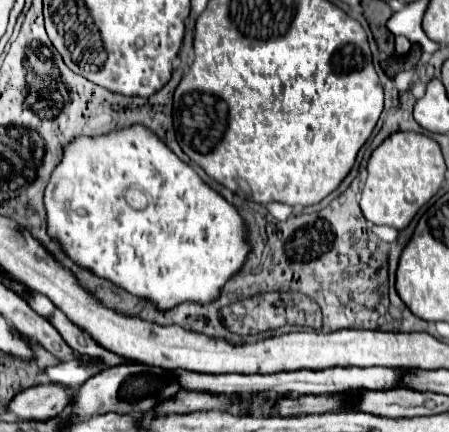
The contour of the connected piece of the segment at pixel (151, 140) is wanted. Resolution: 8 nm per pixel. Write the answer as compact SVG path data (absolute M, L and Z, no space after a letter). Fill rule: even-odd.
M130 127L130 129L122 129L110 135L100 135L96 139L78 139L78 143L74 143L74 147L66 147L64 149L64 159L62 163L54 169L50 183L44 191L44 205L46 205L46 213L48 213L48 233L52 237L56 237L64 251L82 267L92 269L96 275L114 281L118 287L140 295L140 297L148 297L152 299L152 303L158 309L172 309L178 303L184 301L196 301L196 303L208 303L212 299L218 297L220 289L224 287L224 283L242 267L250 247L244 239L244 227L242 227L242 217L238 215L236 207L232 203L228 203L222 195L218 195L214 189L210 189L200 177L198 173L186 165L184 161L180 161L158 137L154 137L146 127Z

